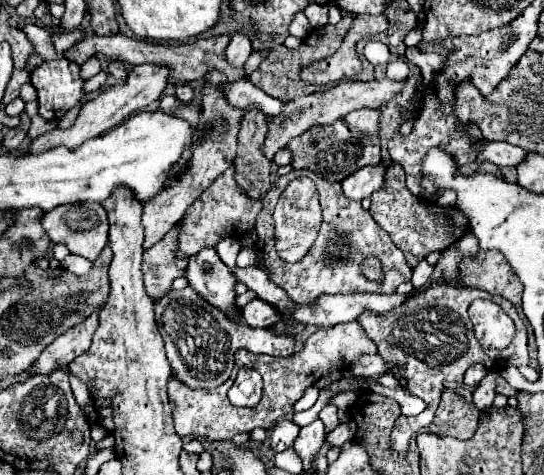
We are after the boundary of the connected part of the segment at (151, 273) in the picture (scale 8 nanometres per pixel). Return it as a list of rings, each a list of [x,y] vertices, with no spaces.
[[[175,225],[157,245],[144,251],[142,273],[145,277],[145,291],[153,301],[161,299],[171,291],[173,279],[181,277],[187,267],[187,259],[177,257],[179,225]]]

